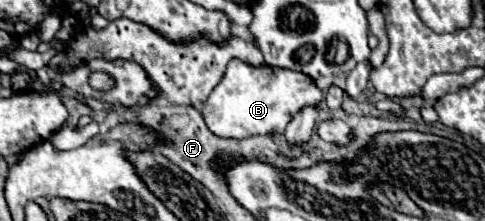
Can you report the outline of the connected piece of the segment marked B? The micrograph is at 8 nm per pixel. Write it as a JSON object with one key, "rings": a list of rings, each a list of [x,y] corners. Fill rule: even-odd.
{"rings":[[[233,59],[227,65],[227,71],[221,83],[213,89],[207,99],[207,107],[203,109],[203,119],[211,133],[217,137],[245,139],[253,135],[273,135],[285,133],[287,123],[301,109],[313,105],[319,107],[323,93],[315,85],[315,81],[299,71],[279,69],[279,67],[251,67],[239,59]]]}

